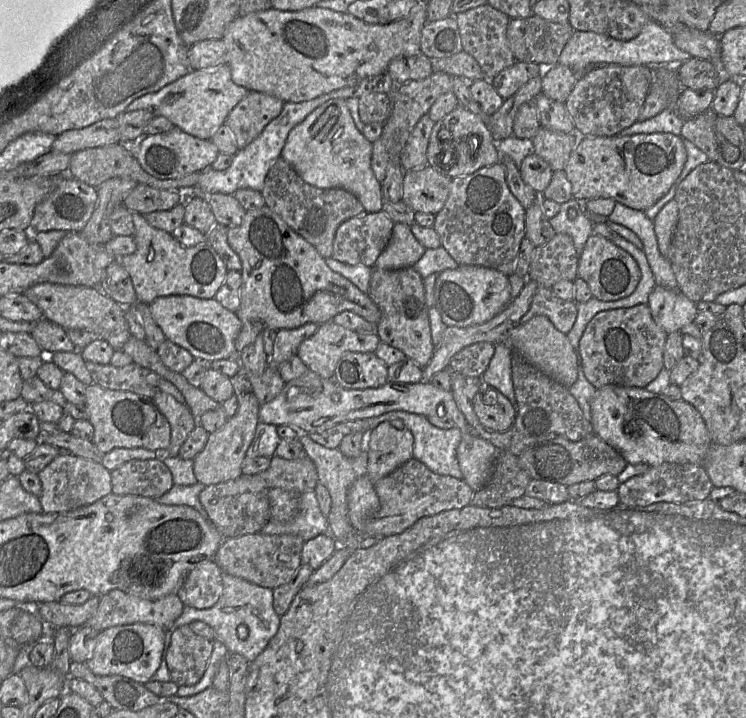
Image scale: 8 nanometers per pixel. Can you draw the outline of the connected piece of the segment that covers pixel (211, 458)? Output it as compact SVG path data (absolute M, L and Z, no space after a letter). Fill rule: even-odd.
M240 371L231 377L234 396L238 401L238 409L233 417L217 431L210 433L203 450L194 458L194 473L198 480L205 485L218 484L242 475L242 465L247 450L255 436L257 424L260 422L258 402L249 377Z

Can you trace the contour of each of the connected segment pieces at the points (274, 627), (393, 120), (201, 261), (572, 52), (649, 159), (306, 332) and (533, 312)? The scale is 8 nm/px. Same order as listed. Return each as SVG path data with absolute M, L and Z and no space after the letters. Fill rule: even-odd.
M223 572L222 581L223 591L214 606L206 609L185 606L182 614L172 626L177 628L194 621L203 621L212 627L215 631L215 639L223 643L229 653L240 654L251 663L267 647L280 627L281 616L273 607L273 589L259 586L226 572ZM240 625L247 626L249 630L246 639L240 639L238 636Z
M433 72L425 79L408 81L402 85L395 86L394 90L392 90L392 92L390 93L391 111L389 117L384 122L382 134L380 138L373 143L372 149L371 168L379 182L382 182L384 176L386 176L386 170L390 159L392 157L401 156L401 152L419 119L423 115L429 113L430 107L440 95L447 92L452 92L454 77L456 76L451 76L444 72Z
M135 211L132 212L132 216L137 249L134 253L117 259L132 280L138 302L151 304L159 297L172 295L215 298L216 292L225 280L228 268L208 242L186 247L171 233L151 226L144 215Z
M655 21L647 23L640 34L629 41L621 41L607 35L594 32L574 31L561 52L557 64L575 69L575 67L595 67L598 65L623 66L680 66L692 56L677 48L670 31Z
M671 133L581 137L564 172L571 183L573 199L579 202L613 199L645 212L669 192L686 161L683 138Z
M308 323L294 329L280 329L277 331L274 347L269 358L269 367L279 367L293 355L297 355L302 341L312 336L320 324Z
M539 285L529 310L519 320L518 325L522 325L533 317L546 316L565 335L572 329L577 318L577 302L574 300L563 300L555 296L550 289Z

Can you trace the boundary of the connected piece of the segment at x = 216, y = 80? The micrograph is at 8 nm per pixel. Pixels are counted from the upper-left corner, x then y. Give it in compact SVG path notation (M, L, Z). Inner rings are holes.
M227 63L209 70L190 70L188 74L157 92L145 94L134 100L126 111L148 110L154 116L168 118L174 126L202 140L210 140L224 124L231 110L247 94L248 90L231 79Z

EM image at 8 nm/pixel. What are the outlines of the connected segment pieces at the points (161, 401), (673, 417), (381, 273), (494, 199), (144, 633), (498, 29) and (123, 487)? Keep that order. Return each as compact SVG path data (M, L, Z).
M161 390L154 395L153 402L166 417L171 427L170 445L165 454L177 456L181 445L198 424L198 419L192 415L184 402L179 402L172 395Z
M608 385L597 389L591 400L593 431L614 447L629 464L645 463L657 466L663 463L703 464L712 446L707 426L695 407L680 399L671 400L664 394L655 394L639 387Z
M413 266L395 270L373 267L367 294L381 311L381 319L375 325L380 341L399 349L421 368L426 367L435 346L431 337L424 281L420 274Z
M496 163L474 173L452 178L449 195L443 208L435 215L433 229L440 237L441 246L459 266L483 266L507 276L513 274L520 244L525 238L525 209L508 187L503 165Z
M147 623L110 627L100 632L93 651L85 663L96 675L121 675L145 684L151 681L161 664L164 632L162 627Z
M484 4L461 12L454 18L459 29L462 50L476 59L485 78L491 80L499 72L516 62L506 37L511 20L507 15L488 4Z
M160 459L128 461L111 472L112 493L157 498L169 491L173 477Z

